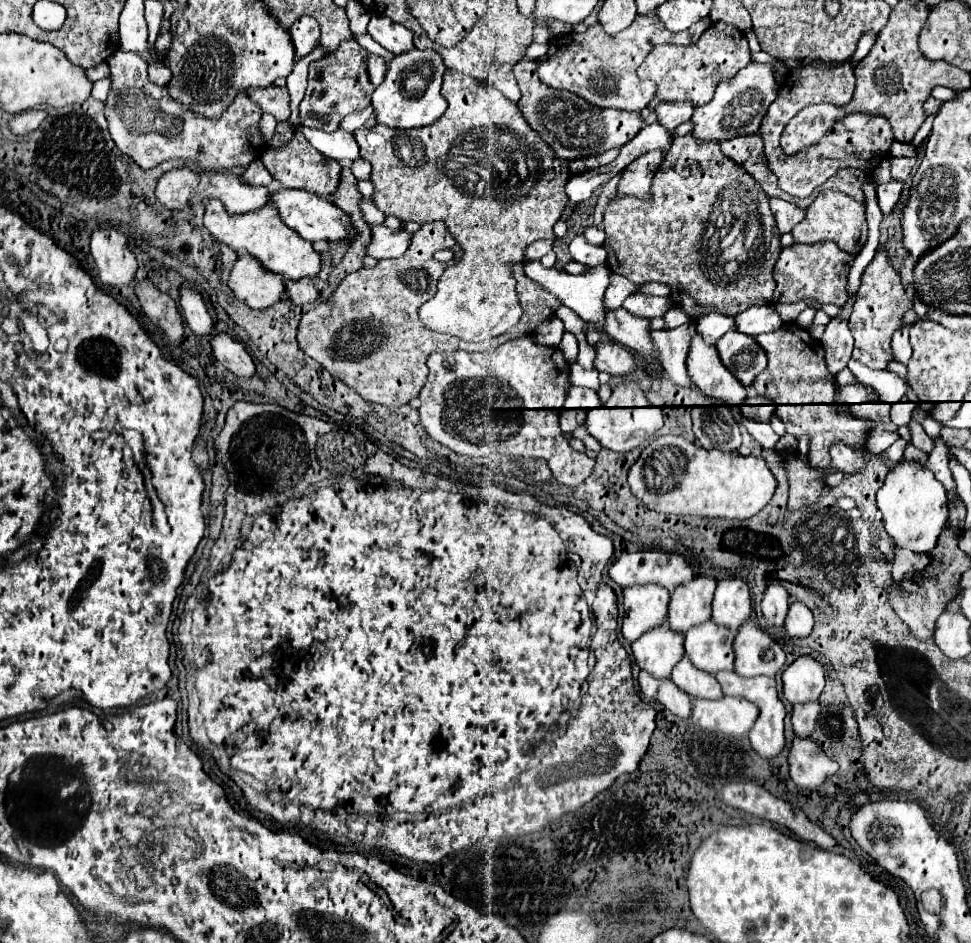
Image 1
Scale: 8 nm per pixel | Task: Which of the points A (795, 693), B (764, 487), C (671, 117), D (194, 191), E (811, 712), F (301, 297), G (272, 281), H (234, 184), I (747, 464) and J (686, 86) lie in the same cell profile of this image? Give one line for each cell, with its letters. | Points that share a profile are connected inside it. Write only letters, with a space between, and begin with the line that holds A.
A
B I
C
D H
E
F
G
J

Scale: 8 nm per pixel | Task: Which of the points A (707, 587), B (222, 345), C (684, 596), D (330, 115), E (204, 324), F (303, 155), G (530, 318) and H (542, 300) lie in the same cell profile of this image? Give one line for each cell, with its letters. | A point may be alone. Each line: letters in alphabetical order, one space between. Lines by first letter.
A C
B
D
E
F
G H

